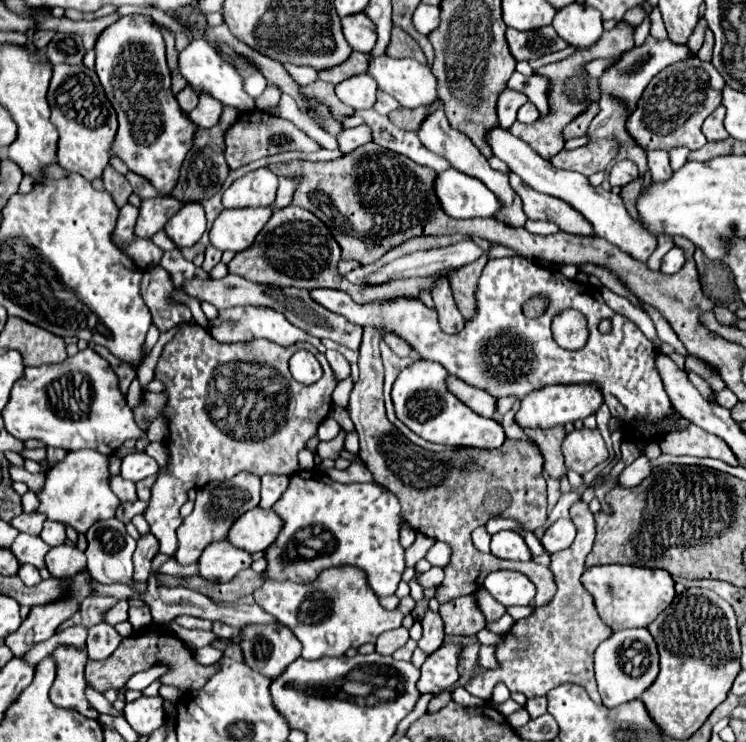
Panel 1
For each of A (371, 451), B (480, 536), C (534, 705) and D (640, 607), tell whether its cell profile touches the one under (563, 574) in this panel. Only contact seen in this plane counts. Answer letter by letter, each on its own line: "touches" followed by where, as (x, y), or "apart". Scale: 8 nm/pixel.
A: touches (555, 589)
B: apart
C: touches (536, 696)
D: touches (594, 602)

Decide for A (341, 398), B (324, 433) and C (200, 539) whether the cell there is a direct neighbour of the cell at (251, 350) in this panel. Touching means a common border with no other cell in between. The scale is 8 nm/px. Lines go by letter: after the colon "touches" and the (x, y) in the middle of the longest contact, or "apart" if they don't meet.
A: touches (332, 394)
B: touches (319, 424)
C: touches (229, 478)

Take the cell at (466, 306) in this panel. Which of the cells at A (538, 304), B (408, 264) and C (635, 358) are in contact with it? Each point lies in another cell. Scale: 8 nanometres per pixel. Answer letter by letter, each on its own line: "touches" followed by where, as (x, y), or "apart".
A: apart
B: touches (469, 263)
C: touches (476, 291)

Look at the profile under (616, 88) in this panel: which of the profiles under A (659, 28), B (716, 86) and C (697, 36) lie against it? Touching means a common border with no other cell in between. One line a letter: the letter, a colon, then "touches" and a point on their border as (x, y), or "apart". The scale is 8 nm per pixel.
A: touches (658, 39)
B: touches (654, 76)
C: touches (688, 50)

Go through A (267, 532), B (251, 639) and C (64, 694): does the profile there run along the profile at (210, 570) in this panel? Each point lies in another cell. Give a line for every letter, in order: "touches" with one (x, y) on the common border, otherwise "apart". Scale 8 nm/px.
A: touches (238, 547)
B: apart
C: apart

